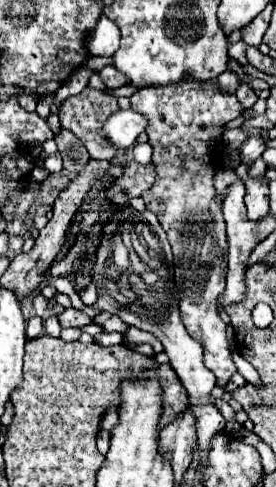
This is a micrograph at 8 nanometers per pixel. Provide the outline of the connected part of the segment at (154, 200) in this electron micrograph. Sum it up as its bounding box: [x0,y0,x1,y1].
[131,79,243,387]

